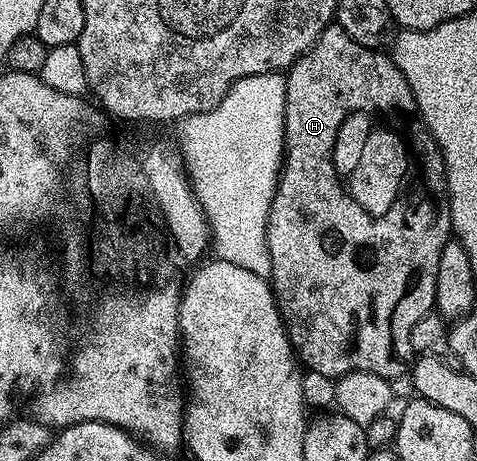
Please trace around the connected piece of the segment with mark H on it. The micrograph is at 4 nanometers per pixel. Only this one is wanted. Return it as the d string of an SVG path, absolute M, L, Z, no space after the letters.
M336 23L329 25L322 31L317 42L313 44L313 48L307 50L307 52L288 69L284 74L284 78L285 156L281 162L281 171L277 178L277 190L273 193L273 202L269 208L269 218L267 219L265 234L267 235L267 251L271 255L271 271L269 272L271 288L274 297L277 298L277 309L281 312L281 321L285 324L285 333L289 336L289 342L293 344L293 351L298 362L300 362L300 364L310 373L318 373L324 377L336 379L343 375L347 375L351 371L371 371L380 377L396 379L400 373L408 374L410 372L411 362L415 357L413 348L411 347L411 327L415 327L415 323L419 323L419 319L423 319L423 315L427 315L434 308L435 275L439 275L439 255L443 251L445 244L451 239L453 220L449 217L449 198L447 196L447 186L445 184L445 160L441 154L441 149L435 143L433 136L429 134L429 128L421 122L421 115L417 111L417 104L413 98L411 87L407 83L403 71L399 71L399 67L393 61L392 56L381 49L363 47L363 43L355 43L355 39L351 39L351 35L347 35L343 32L340 25Z

